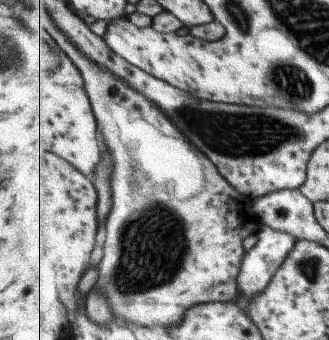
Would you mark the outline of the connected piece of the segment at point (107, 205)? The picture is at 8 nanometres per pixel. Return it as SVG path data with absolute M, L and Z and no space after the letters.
M103 146L103 162L97 166L97 178L94 184L99 194L98 202L98 220L105 225L111 210L113 210L113 170L115 170L115 162L113 162L113 154L111 150L106 150Z

